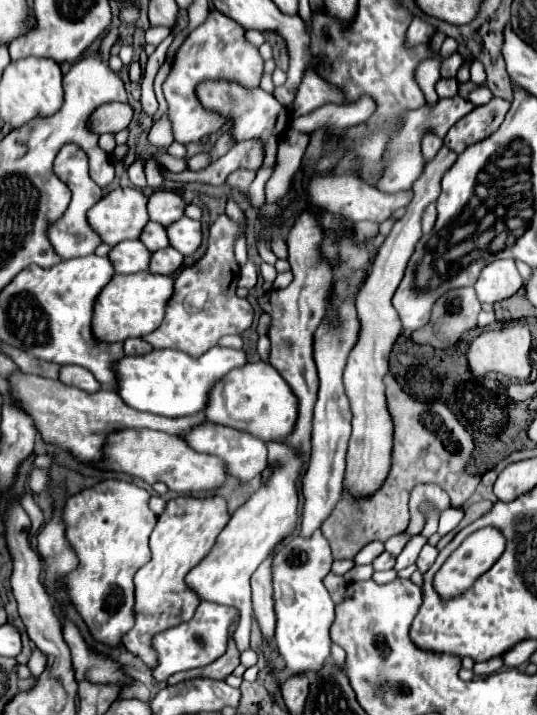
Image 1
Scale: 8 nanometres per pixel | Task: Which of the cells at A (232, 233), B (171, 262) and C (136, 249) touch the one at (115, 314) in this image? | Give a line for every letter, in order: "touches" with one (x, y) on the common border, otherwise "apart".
A: touches (165, 309)
B: touches (160, 274)
C: touches (131, 274)

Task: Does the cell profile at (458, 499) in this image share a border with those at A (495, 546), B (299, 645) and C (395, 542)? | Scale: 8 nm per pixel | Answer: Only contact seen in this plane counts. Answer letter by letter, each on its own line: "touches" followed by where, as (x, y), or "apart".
A: apart
B: touches (328, 543)
C: touches (394, 535)

